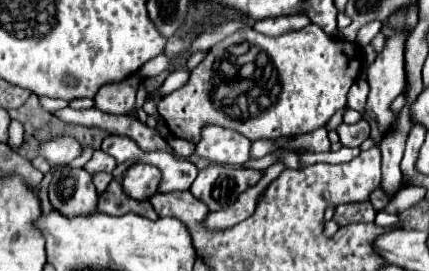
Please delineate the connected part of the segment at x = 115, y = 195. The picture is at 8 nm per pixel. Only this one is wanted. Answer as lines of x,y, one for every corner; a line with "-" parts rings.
115,175
115,179
111,181
109,189
99,197
99,211
107,213
107,215
123,215
123,213
135,213
135,215
143,215
147,219
157,219
157,213
153,209
153,205
149,201
137,201
127,197
121,187
117,185
121,179
119,175

